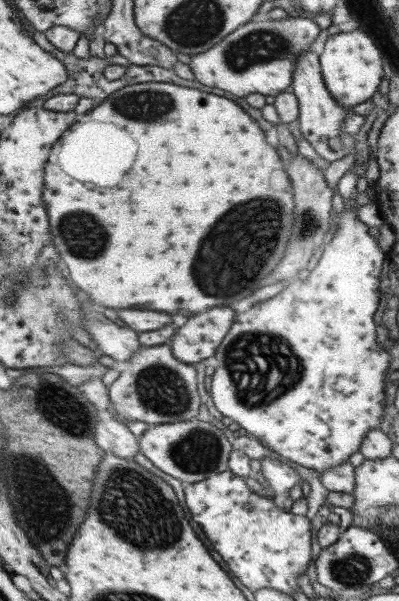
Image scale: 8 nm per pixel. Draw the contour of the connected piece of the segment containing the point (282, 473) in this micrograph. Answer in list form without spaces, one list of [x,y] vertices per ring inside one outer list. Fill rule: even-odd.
[[[264,457],[260,459],[261,471],[267,480],[270,490],[275,492],[275,505],[282,510],[290,511],[293,500],[289,496],[289,491],[295,485],[304,483],[303,477],[289,465],[280,463],[277,459]]]

